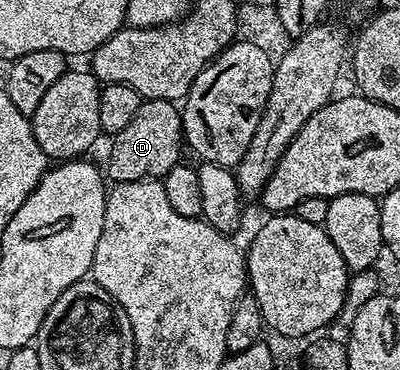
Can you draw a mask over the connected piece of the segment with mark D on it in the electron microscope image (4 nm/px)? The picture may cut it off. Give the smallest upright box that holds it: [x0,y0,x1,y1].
[107,98,183,183]

